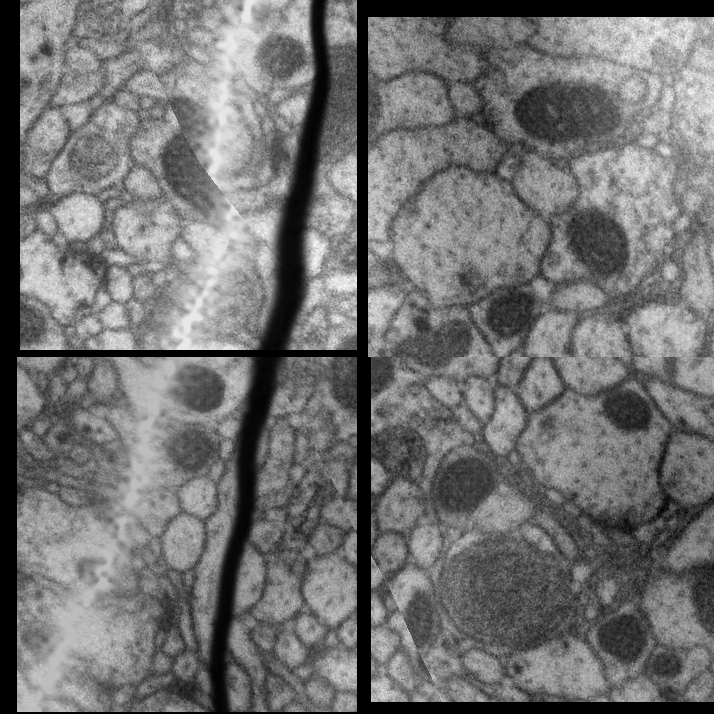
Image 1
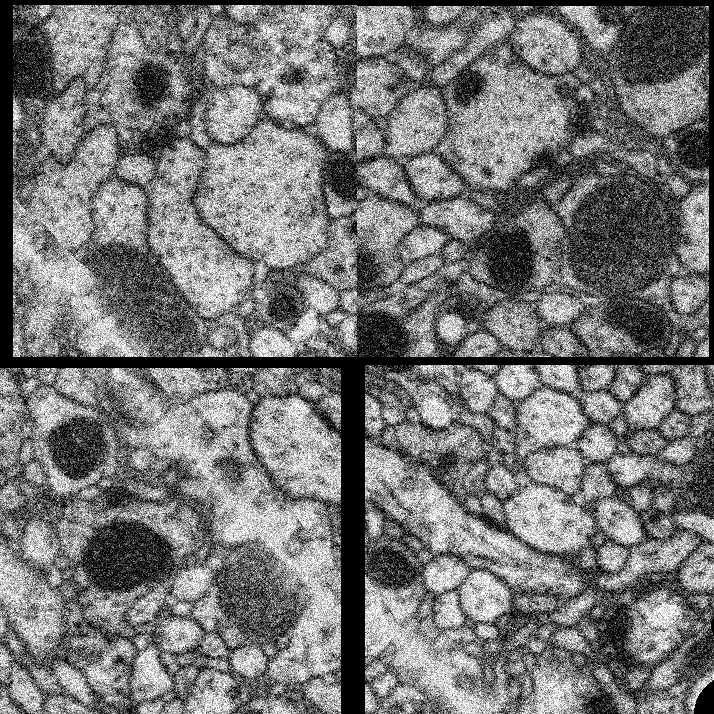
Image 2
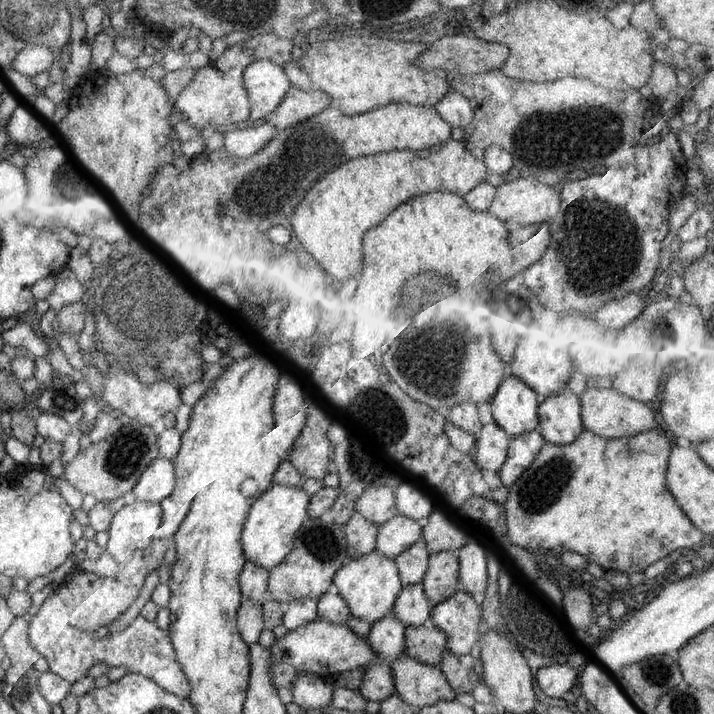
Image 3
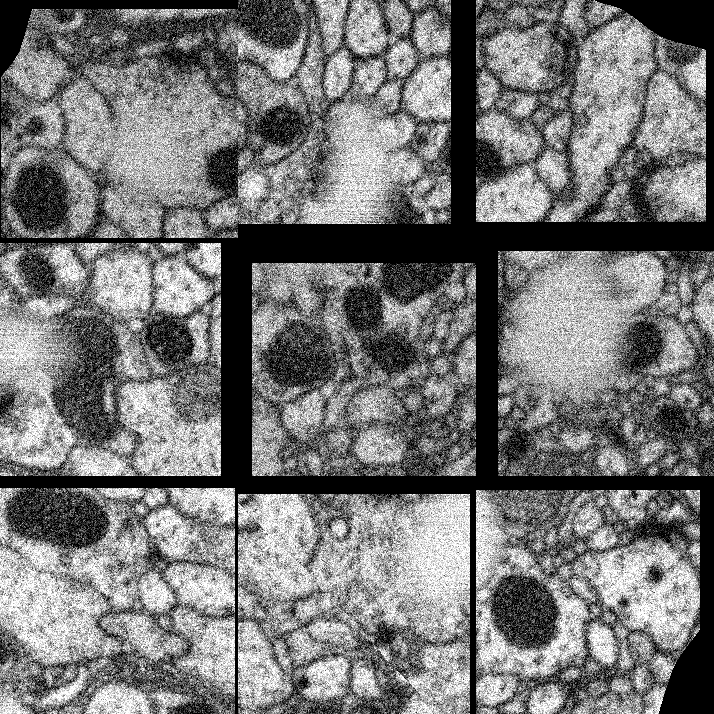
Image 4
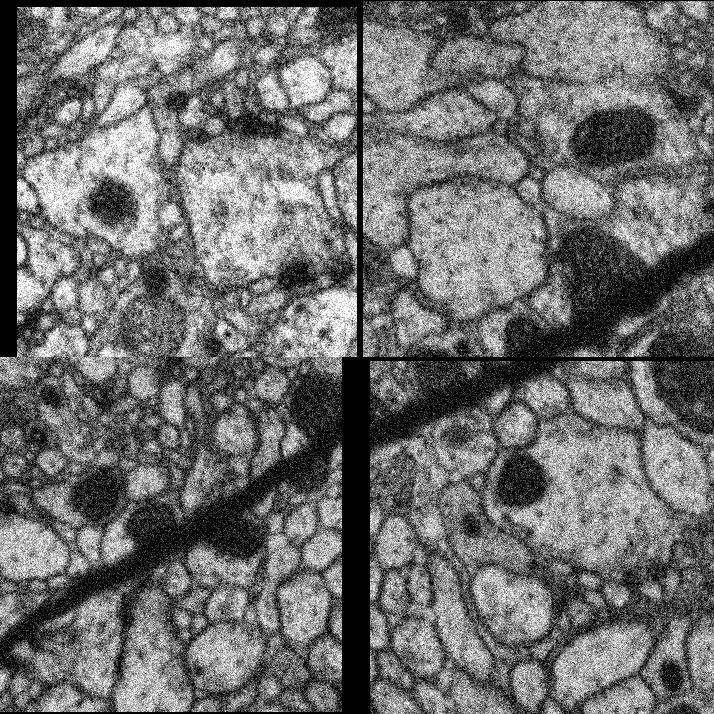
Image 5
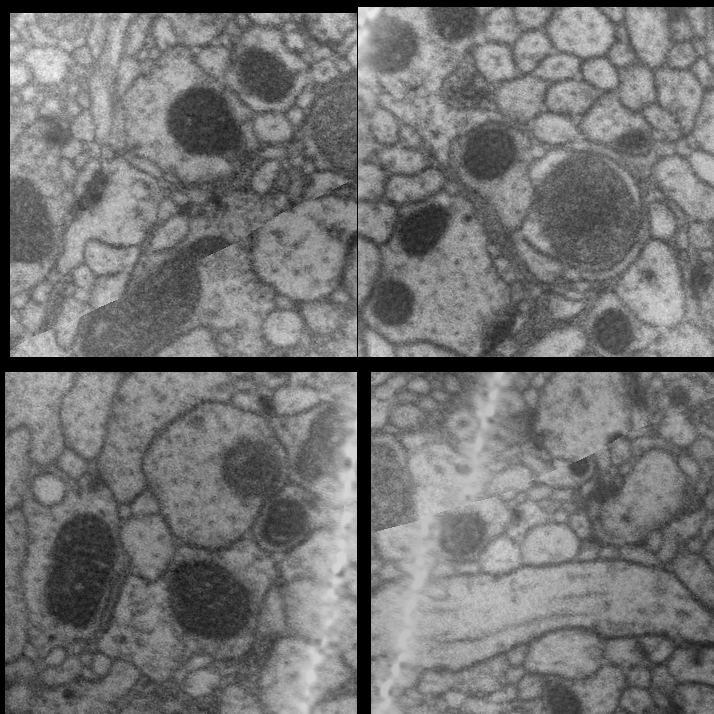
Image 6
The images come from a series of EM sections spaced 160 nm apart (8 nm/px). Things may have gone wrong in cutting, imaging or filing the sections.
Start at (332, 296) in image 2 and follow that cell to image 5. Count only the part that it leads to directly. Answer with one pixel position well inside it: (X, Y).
(412, 321)

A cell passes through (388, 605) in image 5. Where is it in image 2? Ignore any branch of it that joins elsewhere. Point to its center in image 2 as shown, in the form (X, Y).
(560, 342)

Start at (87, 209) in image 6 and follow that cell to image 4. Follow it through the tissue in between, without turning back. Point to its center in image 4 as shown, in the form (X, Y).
(363, 683)

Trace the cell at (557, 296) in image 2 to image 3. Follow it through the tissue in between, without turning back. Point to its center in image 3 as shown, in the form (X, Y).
(472, 561)

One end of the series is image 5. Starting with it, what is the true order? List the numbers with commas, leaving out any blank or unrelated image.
5, 4, 3, 6, 1, 2

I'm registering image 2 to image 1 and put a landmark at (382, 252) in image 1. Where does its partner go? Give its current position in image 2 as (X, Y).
(262, 278)

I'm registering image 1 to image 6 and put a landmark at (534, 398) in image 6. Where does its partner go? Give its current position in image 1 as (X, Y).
(49, 486)

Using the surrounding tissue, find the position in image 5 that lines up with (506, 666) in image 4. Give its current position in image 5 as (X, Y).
(112, 143)

